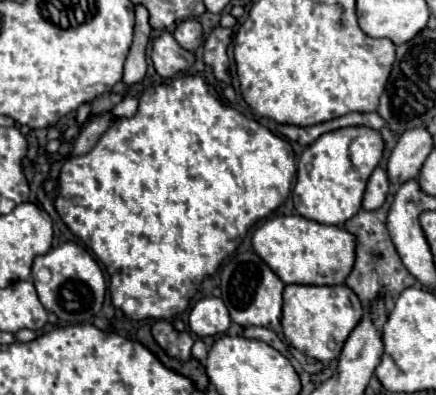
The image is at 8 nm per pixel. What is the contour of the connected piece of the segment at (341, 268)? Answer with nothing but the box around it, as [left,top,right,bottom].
[252,215,356,285]

